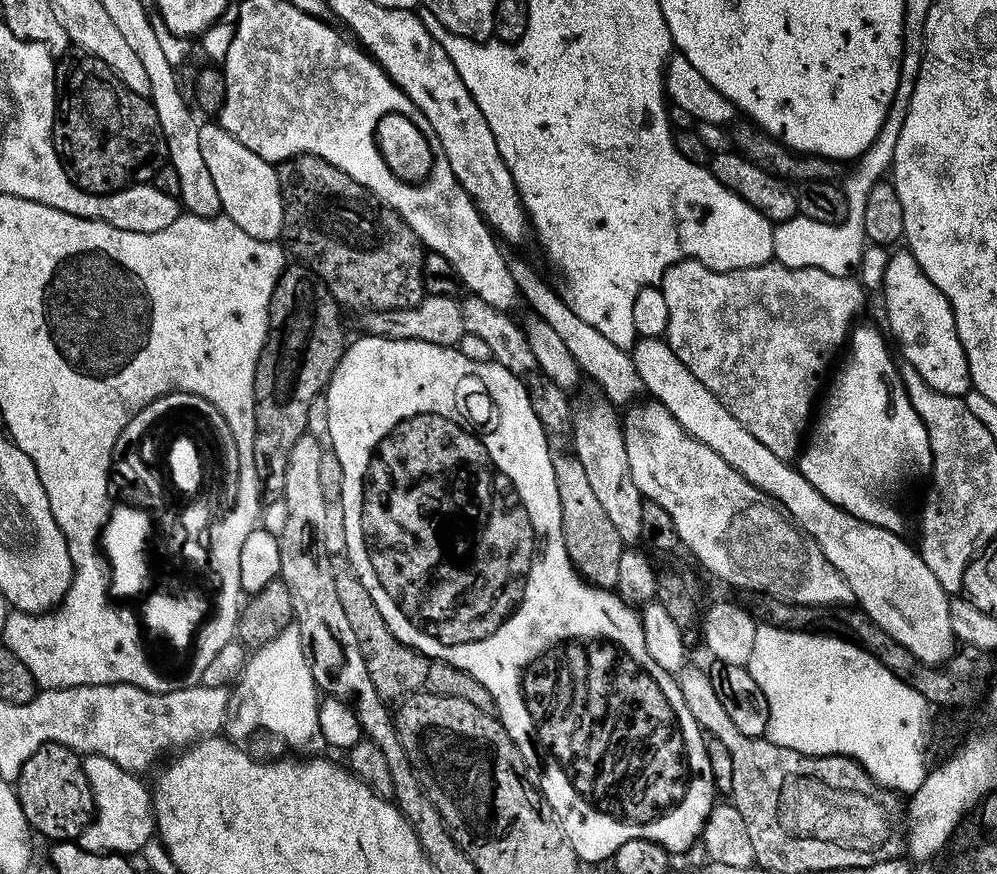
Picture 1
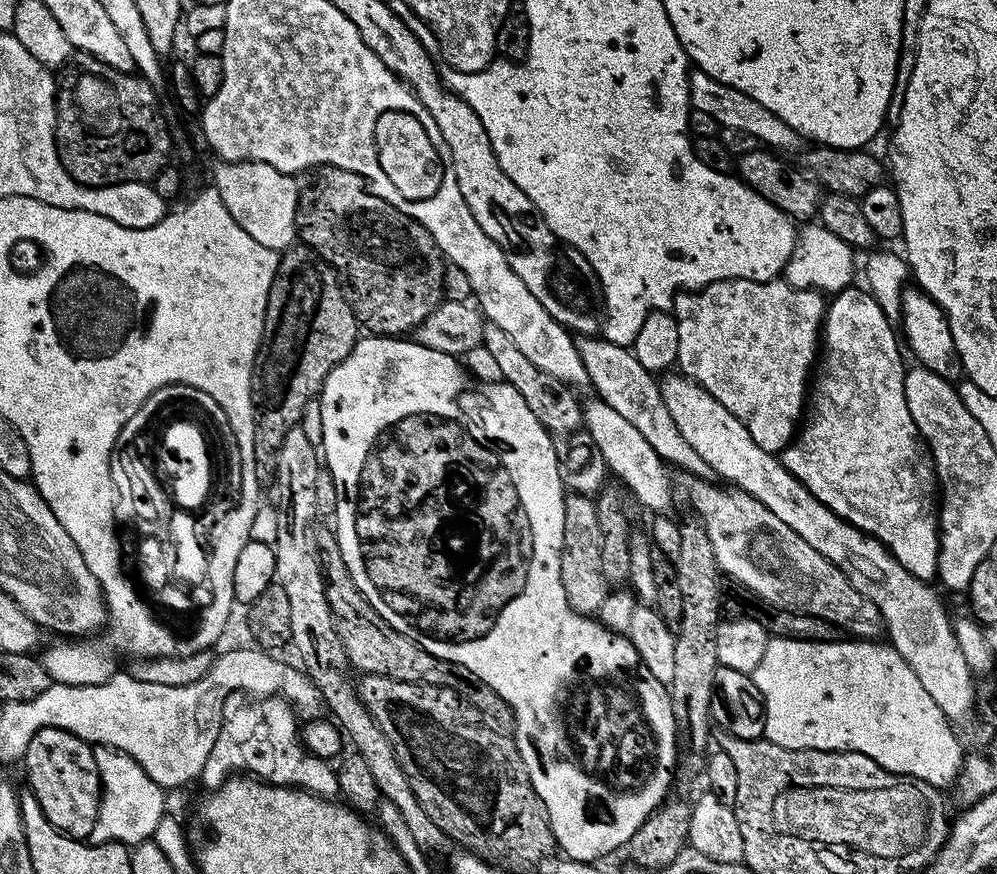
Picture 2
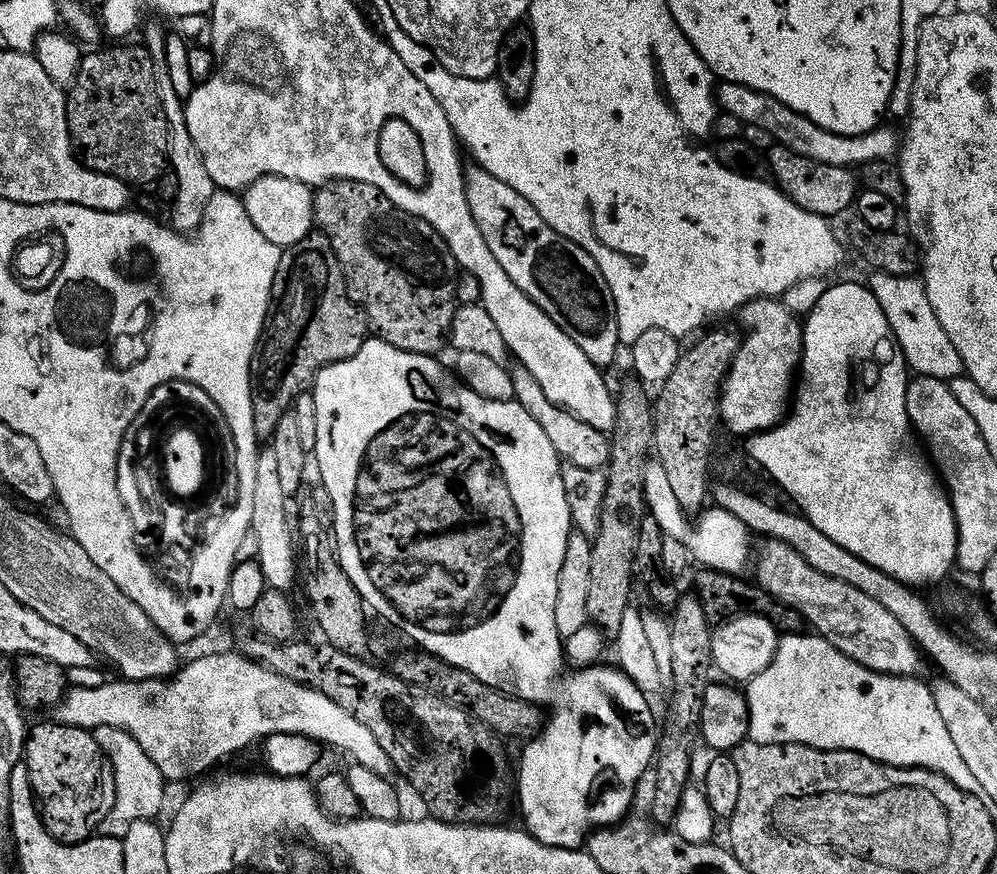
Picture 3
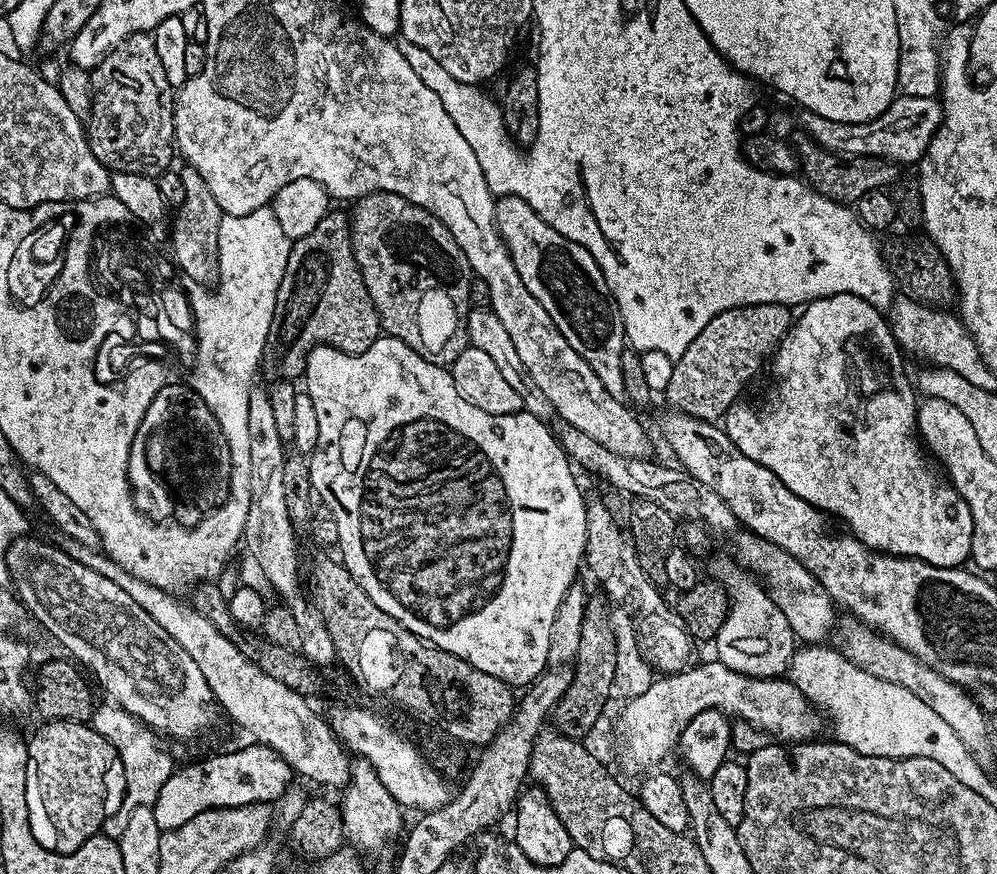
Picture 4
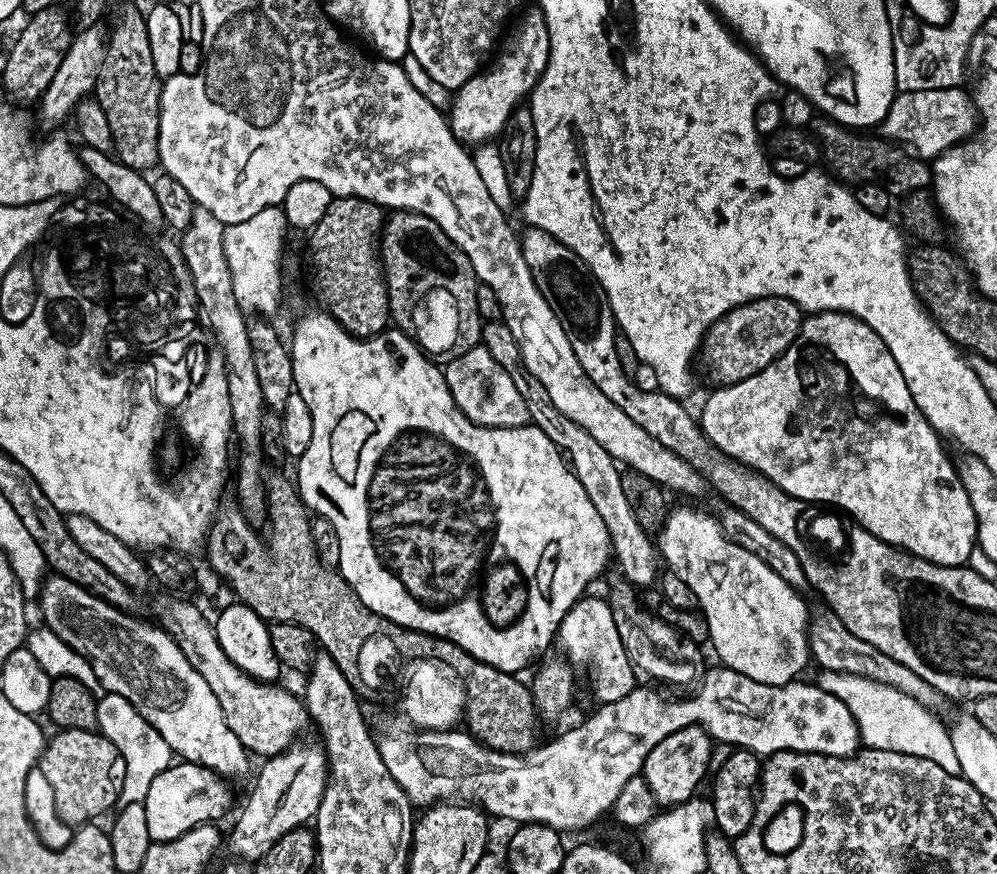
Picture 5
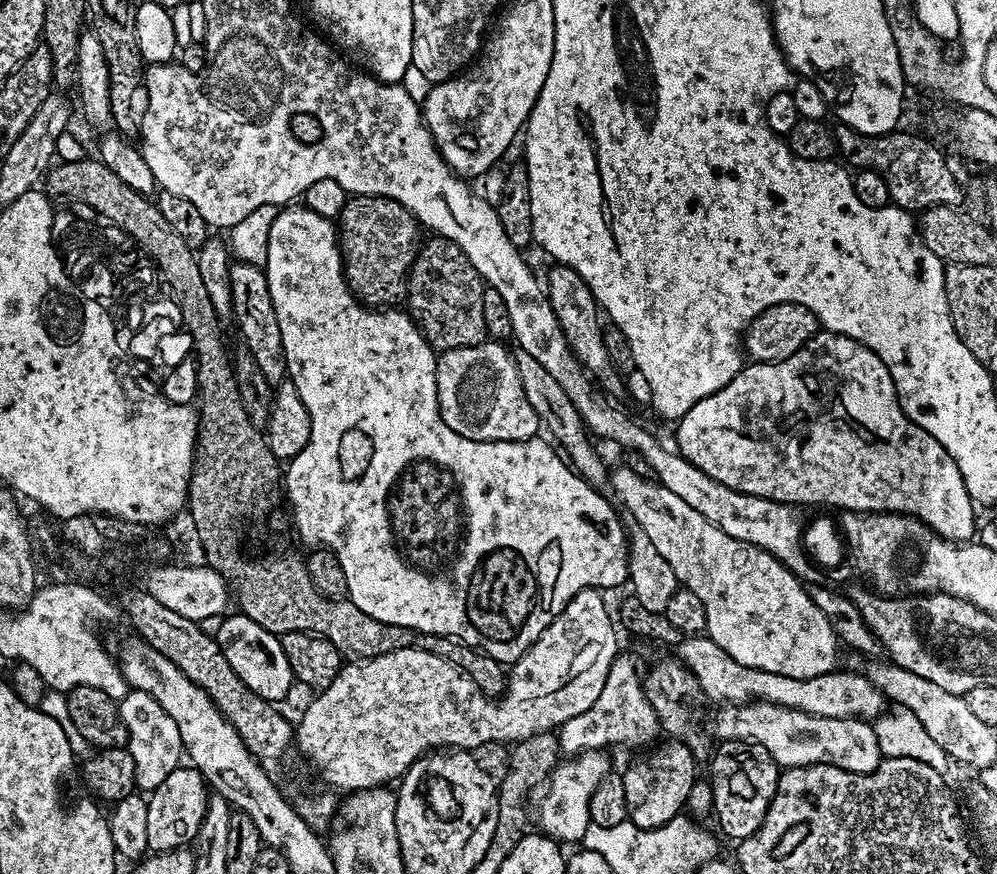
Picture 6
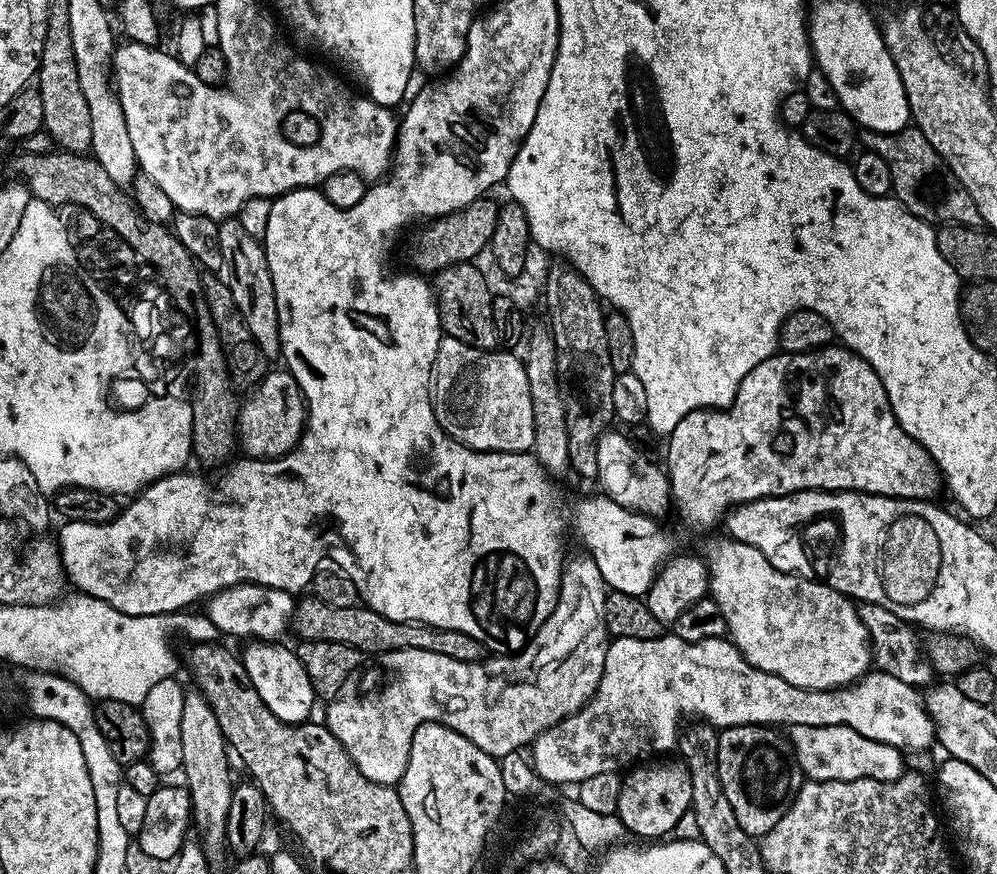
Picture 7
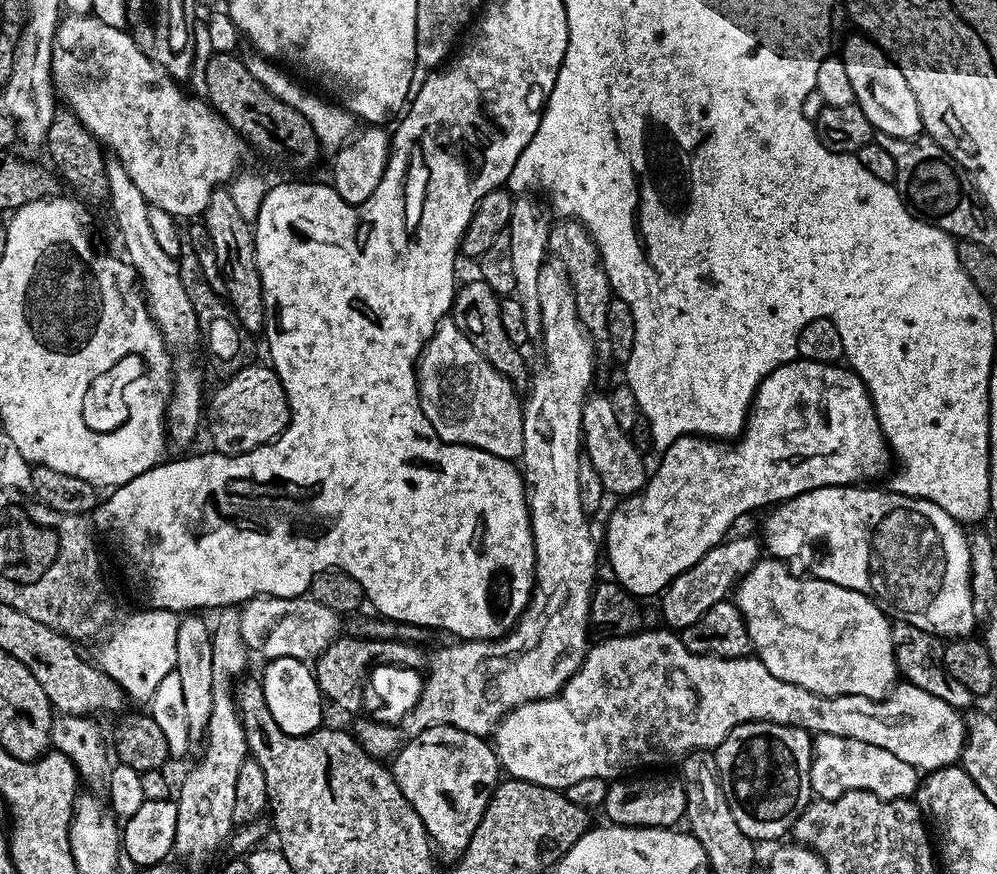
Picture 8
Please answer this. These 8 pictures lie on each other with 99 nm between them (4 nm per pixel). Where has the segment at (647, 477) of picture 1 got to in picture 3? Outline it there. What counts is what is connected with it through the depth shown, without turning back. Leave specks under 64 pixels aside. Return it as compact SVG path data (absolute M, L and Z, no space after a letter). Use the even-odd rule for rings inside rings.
M765 539L763 541L765 544L758 548L758 556L760 552L760 565L756 568L756 576L754 575L755 583L759 584L761 588L766 589L770 595L775 596L777 600L780 601L781 604L788 605L789 608L795 608L797 612L800 613L801 616L804 617L805 621L809 625L813 624L815 631L820 635L823 640L828 640L830 643L835 646L842 654L846 654L850 657L854 662L858 662L862 666L866 666L870 670L874 670L875 672L885 672L886 674L890 674L891 676L916 676L919 673L920 668L920 658L922 659L922 652L920 648L917 647L915 641L912 640L910 634L906 632L905 626L902 626L902 623L898 622L897 618L886 610L885 606L882 606L874 598L870 598L869 594L864 594L861 589L856 589L854 586L850 584L850 582L842 581L837 577L830 577L824 573L820 573L816 569L812 569L811 566L807 564L806 558L802 556L802 554L795 551L789 544L784 544L781 540L774 539Z

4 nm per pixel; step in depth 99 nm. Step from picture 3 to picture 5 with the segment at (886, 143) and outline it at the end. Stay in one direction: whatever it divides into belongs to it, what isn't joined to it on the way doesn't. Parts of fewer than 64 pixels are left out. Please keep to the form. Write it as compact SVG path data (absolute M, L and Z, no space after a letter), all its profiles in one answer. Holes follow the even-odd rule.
M963 87L943 88L942 90L914 90L913 92L897 92L892 100L890 110L882 125L882 132L893 144L902 144L910 152L916 153L922 160L929 162L941 156L963 140L969 140L978 131L978 113L976 103L971 95L964 93Z

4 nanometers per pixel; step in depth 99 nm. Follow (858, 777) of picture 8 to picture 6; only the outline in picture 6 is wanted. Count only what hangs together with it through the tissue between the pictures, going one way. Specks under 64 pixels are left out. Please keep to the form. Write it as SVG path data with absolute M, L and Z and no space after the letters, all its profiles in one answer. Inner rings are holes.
M765 700L728 702L717 708L720 708L716 712L716 732L714 728L717 741L750 740L753 744L766 746L781 769L833 764L851 772L872 772L882 759L875 727L864 718L813 716Z

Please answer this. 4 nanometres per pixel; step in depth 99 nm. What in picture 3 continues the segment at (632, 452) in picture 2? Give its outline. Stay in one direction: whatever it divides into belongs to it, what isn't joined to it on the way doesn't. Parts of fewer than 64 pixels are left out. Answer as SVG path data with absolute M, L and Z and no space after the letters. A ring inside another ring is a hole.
M655 458L649 459L645 466L642 487L647 515L652 516L654 521L658 522L665 536L678 538L678 542L686 545L689 557L695 563L697 560L697 565L713 568L715 572L740 574L745 571L743 568L748 564L748 555L751 552L753 555L754 552L753 537L746 525L740 522L734 514L717 506L708 506L710 508L705 507L699 513L701 516L691 524L688 521L689 513L680 505L678 498L674 498L674 489L670 487L670 481L666 479L666 470L662 470L660 461Z

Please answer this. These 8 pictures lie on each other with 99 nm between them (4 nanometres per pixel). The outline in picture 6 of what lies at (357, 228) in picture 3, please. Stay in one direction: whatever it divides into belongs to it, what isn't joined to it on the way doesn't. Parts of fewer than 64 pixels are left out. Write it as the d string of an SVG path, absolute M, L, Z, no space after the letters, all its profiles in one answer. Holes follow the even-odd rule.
M443 238L431 239L425 239L419 245L416 260L408 271L407 311L437 353L485 343L488 331L482 318L482 294L486 287L484 281L480 279L478 270L474 270L474 266L466 258L466 254L462 254L457 244L451 244Z

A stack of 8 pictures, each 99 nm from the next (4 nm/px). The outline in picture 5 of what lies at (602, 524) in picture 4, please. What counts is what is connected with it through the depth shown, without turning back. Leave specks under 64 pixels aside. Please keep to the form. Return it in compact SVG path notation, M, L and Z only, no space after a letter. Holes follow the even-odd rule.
M616 578L612 584L612 593L606 596L608 605L614 614L614 626L618 626L618 638L626 646L626 654L641 673L653 676L664 684L692 684L703 677L706 671L701 645L685 640L674 626L664 620L663 615L643 612L637 589L623 578Z

